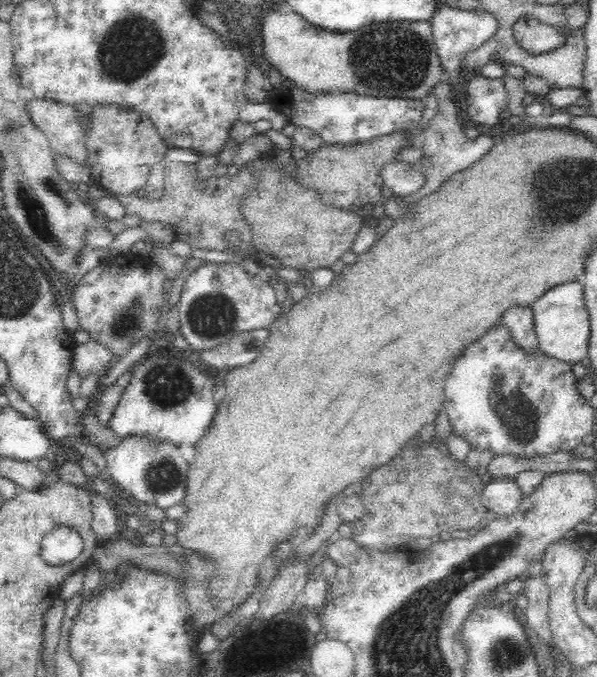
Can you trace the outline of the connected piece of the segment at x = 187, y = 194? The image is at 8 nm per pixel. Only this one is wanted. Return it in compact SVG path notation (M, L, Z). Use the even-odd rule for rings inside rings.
M169 161L162 172L163 195L156 200L144 200L136 198L135 195L114 195L104 191L96 183L89 184L89 196L95 200L112 196L117 199L125 208L128 214L137 214L146 222L160 222L169 224L177 238L192 245L192 248L206 250L224 251L228 244L224 240L226 232L232 231L236 222L240 224L240 200L250 190L256 181L246 169L239 169L233 179L225 175L221 177L210 177L207 182L207 189L200 191L196 189L196 166L191 164Z

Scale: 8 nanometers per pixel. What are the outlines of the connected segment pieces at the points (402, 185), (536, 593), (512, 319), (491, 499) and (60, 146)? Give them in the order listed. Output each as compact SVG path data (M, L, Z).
M403 161L386 163L381 170L386 187L392 190L396 197L406 197L424 186L426 177L417 165Z
M526 575L519 594L526 596L529 602L526 607L526 627L535 630L545 640L545 644L548 644L553 638L548 624L548 587L546 587L546 583L540 576Z
M512 306L500 318L502 325L506 325L512 333L514 341L528 352L534 352L538 347L533 315L530 306Z
M513 478L494 479L484 485L480 494L482 504L496 517L516 512L522 498L523 492Z
M33 98L26 102L28 115L48 139L55 154L64 154L79 165L88 165L84 144L84 117L73 105L50 99Z

